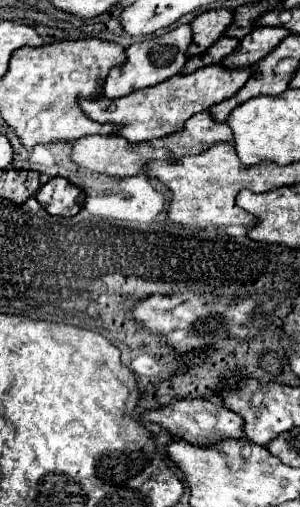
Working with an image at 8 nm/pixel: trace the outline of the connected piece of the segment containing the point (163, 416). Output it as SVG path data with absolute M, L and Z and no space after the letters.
M178 399L172 405L160 407L156 411L146 411L142 417L162 425L172 435L182 437L182 439L186 439L194 445L212 445L220 439L228 439L228 437L240 439L240 437L244 437L244 433L242 433L242 423L244 421L240 419L240 415L232 413L230 409L226 409L222 405L220 407L216 407L216 405L210 407L210 403L212 401L208 401L208 399Z

